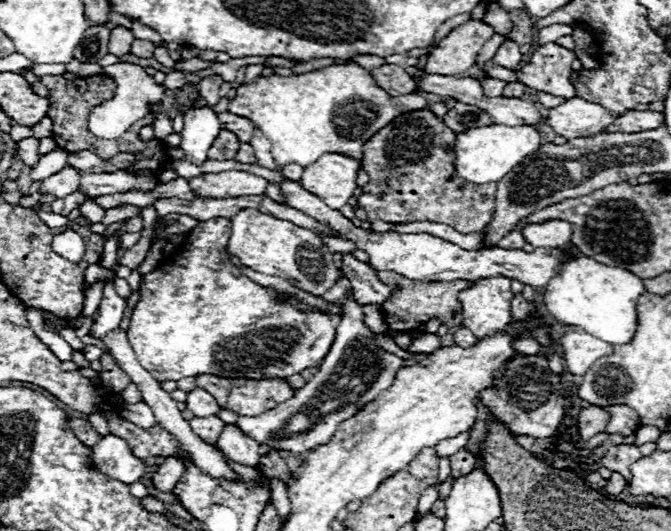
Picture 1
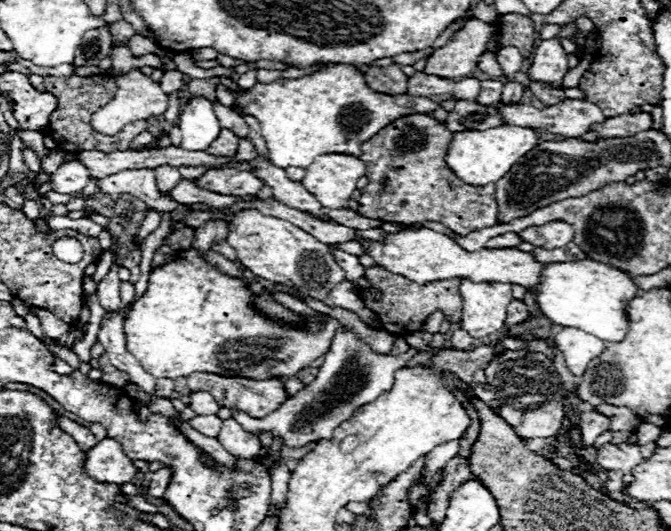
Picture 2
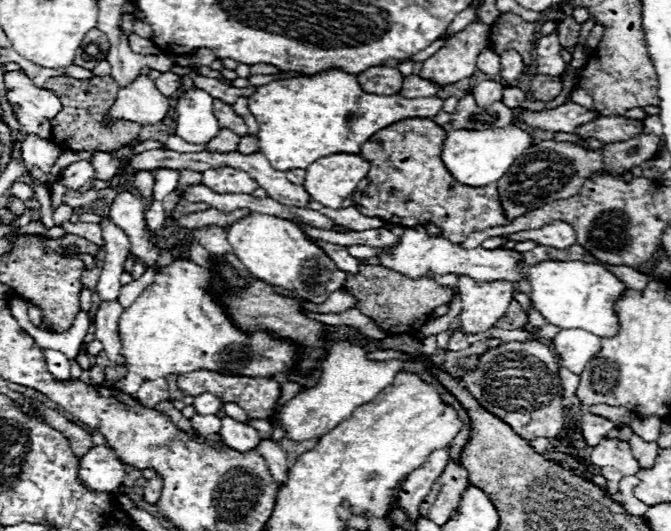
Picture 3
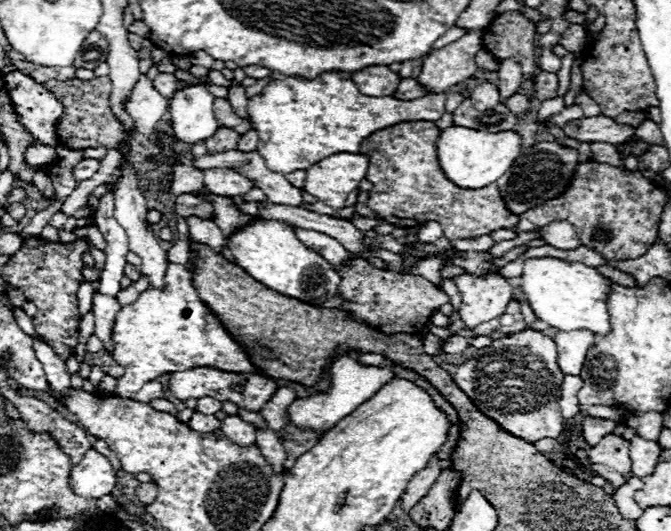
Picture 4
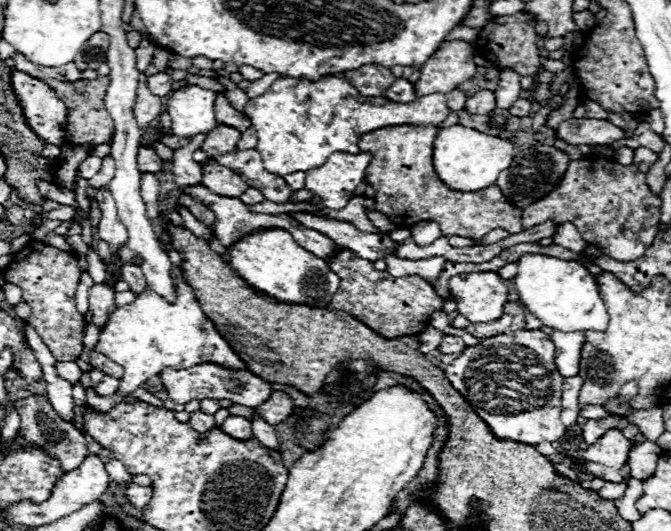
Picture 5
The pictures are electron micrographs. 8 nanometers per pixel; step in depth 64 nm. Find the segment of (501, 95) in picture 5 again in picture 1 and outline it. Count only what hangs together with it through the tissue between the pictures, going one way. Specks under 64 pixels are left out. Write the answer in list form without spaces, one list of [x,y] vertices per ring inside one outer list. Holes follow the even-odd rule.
[[[504,40],[502,46],[498,48],[498,52],[494,54],[492,58],[496,64],[504,66],[504,68],[510,68],[510,70],[516,70],[518,64],[522,62],[522,54],[518,50],[518,46],[512,42],[512,40]]]

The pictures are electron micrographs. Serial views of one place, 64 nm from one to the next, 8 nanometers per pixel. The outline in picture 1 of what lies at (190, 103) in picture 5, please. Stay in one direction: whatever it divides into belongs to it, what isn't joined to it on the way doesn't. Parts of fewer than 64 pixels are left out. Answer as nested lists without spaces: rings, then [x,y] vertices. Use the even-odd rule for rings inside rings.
[[[210,106],[188,108],[184,114],[184,130],[182,130],[182,150],[190,156],[190,162],[202,164],[208,156],[208,148],[216,140],[220,132],[218,116]]]

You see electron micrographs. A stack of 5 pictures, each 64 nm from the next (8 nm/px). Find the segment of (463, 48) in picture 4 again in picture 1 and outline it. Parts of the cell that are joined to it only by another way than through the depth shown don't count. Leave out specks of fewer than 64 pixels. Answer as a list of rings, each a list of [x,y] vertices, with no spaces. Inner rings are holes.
[[[468,20],[456,26],[446,38],[440,40],[438,48],[428,54],[426,74],[456,76],[476,64],[480,48],[492,38],[494,28],[482,20]]]

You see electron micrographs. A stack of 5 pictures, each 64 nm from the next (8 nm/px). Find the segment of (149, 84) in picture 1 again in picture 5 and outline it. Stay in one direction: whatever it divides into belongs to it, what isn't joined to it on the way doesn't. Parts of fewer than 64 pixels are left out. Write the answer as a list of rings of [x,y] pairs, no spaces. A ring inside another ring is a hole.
[[[140,76],[140,84],[138,84],[138,92],[136,92],[136,104],[134,104],[134,114],[138,120],[140,130],[150,128],[152,120],[156,120],[162,112],[162,100],[160,96],[154,96],[148,88],[146,88],[146,76]]]

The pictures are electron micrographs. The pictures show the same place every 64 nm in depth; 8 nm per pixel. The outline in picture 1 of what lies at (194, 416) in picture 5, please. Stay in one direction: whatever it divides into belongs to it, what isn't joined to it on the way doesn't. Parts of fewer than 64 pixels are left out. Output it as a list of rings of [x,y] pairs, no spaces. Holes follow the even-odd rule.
[[[206,416],[206,418],[192,418],[190,420],[190,428],[208,444],[218,440],[222,426],[224,426],[224,422],[218,416]]]

